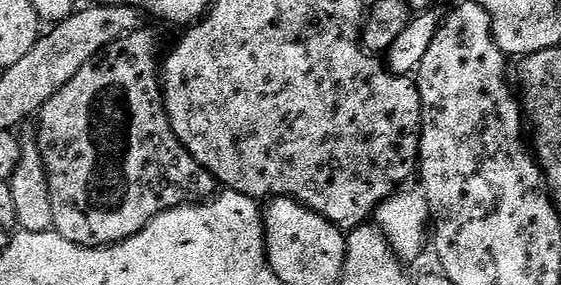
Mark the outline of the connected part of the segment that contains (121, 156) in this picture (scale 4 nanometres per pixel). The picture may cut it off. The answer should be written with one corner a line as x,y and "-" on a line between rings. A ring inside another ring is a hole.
144,27
133,34
117,39
116,42
108,46
90,64
81,67
53,99
43,106
38,114
37,140
39,150
43,156
43,166
47,172
47,182
49,183
49,195
51,196
51,206
53,207
53,219
51,224
54,232
59,233
69,243
80,245
86,249
103,249
106,245
120,245
125,239
137,235
147,226
159,213
164,213
170,209
176,209
182,205
198,205
200,201
206,201
216,192
217,182
215,176
205,167
201,167
189,155
189,151
177,139
173,131
171,121
167,117
167,112
163,106
163,86
161,84
161,52
159,53
159,41
155,38
155,33
151,27

